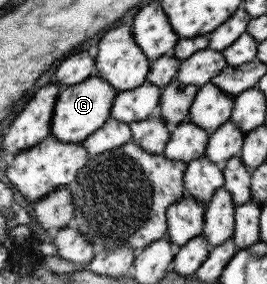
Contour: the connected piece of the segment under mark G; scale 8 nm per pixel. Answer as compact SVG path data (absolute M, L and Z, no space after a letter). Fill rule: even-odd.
M96 74L80 83L62 87L52 109L50 135L54 135L62 143L81 143L88 135L102 127L102 124L108 119L116 95L116 91Z

